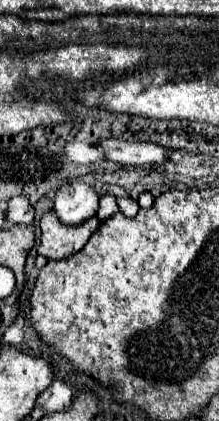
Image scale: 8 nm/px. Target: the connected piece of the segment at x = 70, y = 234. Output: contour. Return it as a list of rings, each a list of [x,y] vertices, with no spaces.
[[[48,211],[42,215],[40,227],[42,243],[38,247],[38,253],[46,259],[66,259],[78,253],[88,243],[90,235],[100,227],[100,221],[92,217],[84,225],[68,229],[66,225],[60,225],[60,221],[56,221],[56,215],[52,211]]]

